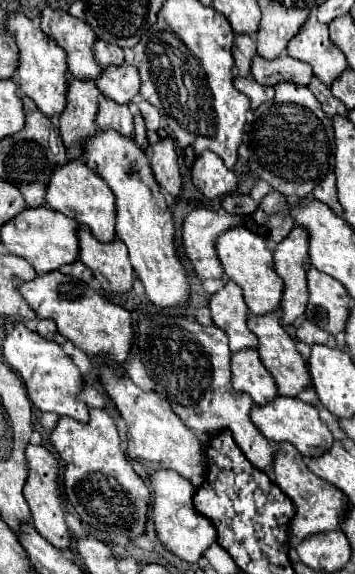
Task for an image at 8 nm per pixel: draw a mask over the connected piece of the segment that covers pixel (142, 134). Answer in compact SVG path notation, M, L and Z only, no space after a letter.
M136 114L134 116L134 138L140 142L142 148L148 146L148 140L146 140L146 124L144 124L142 114Z

